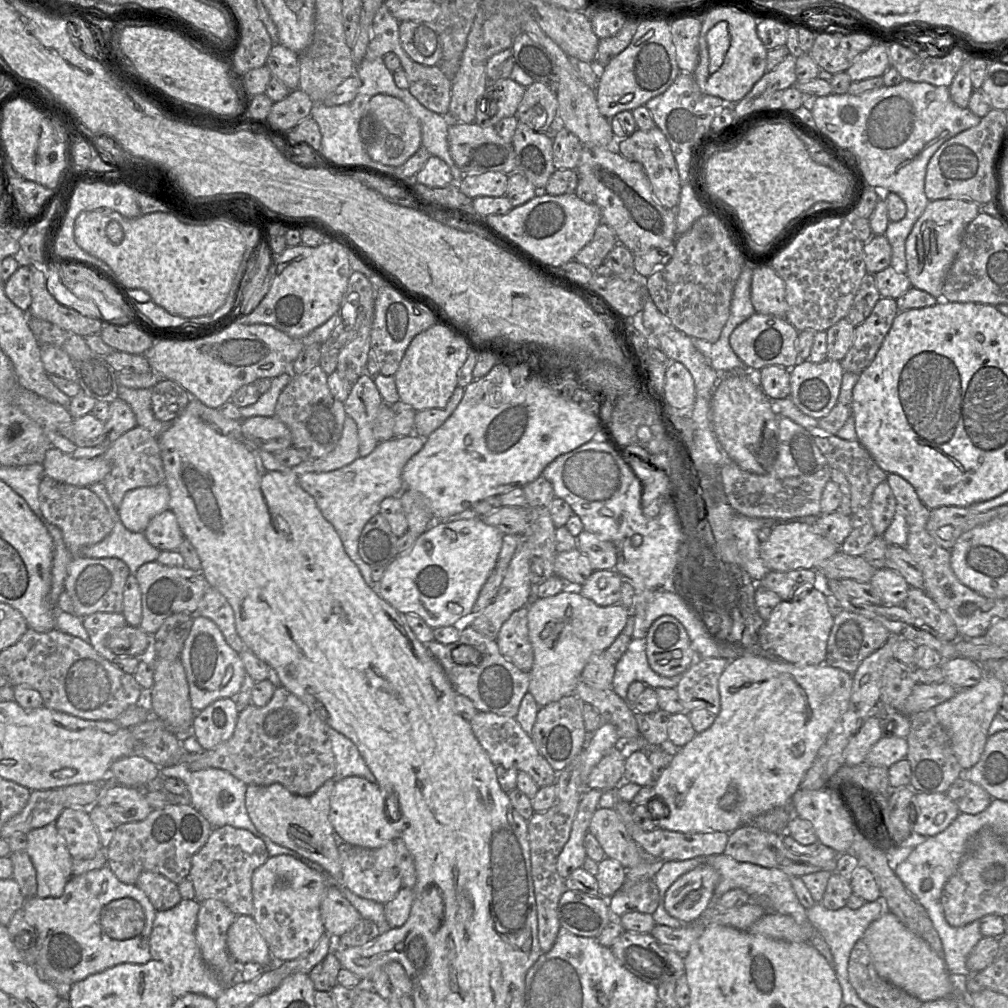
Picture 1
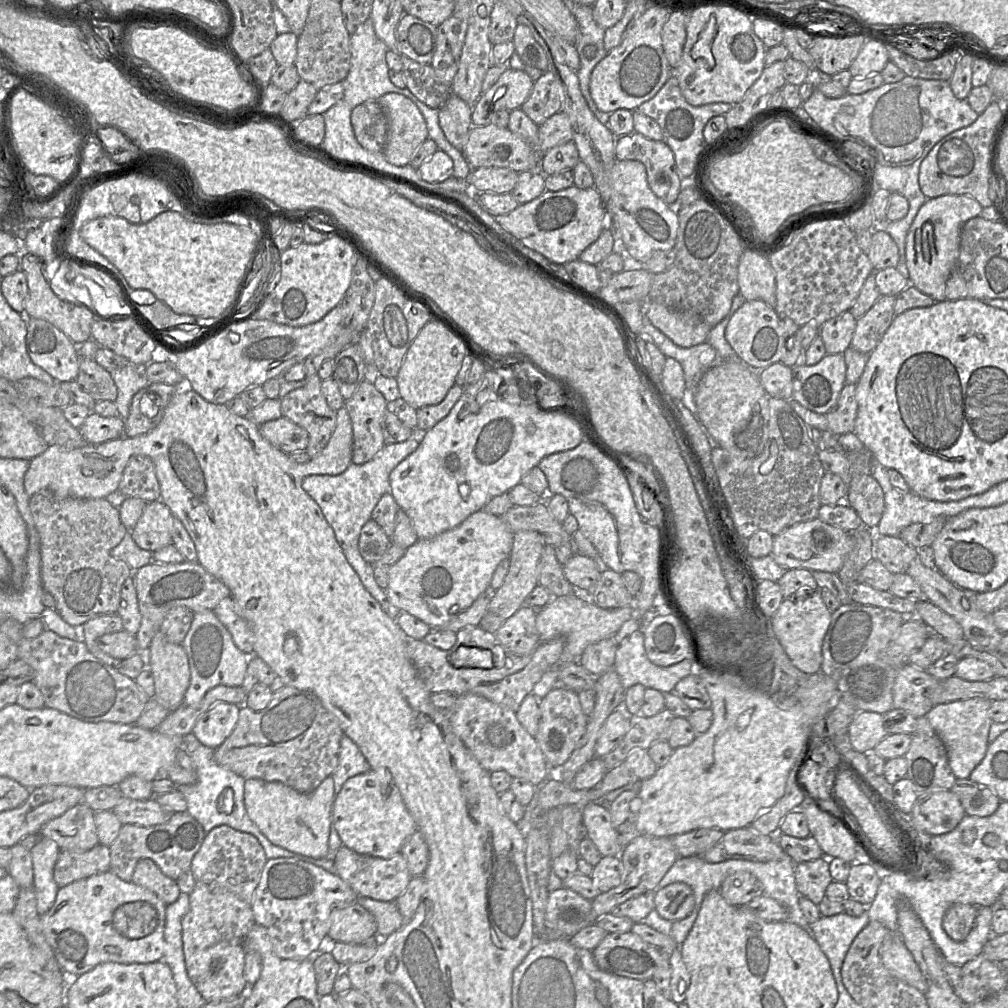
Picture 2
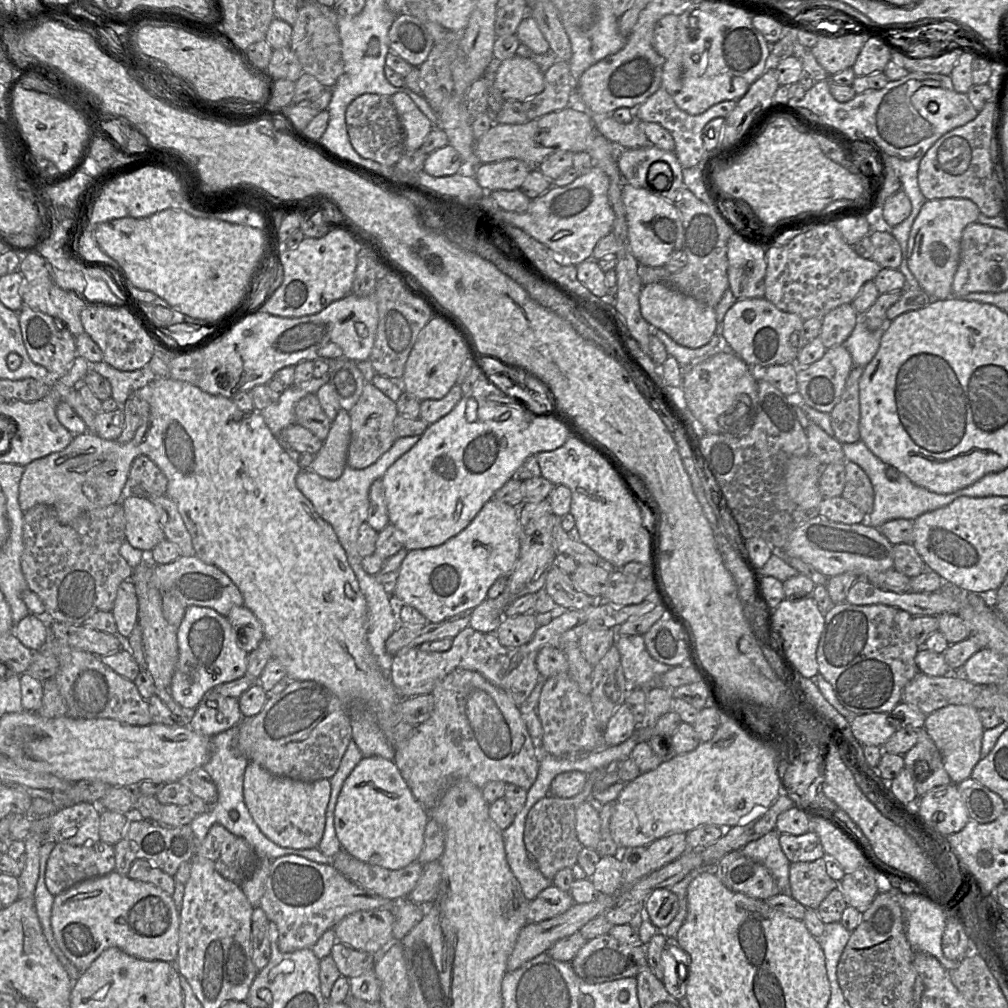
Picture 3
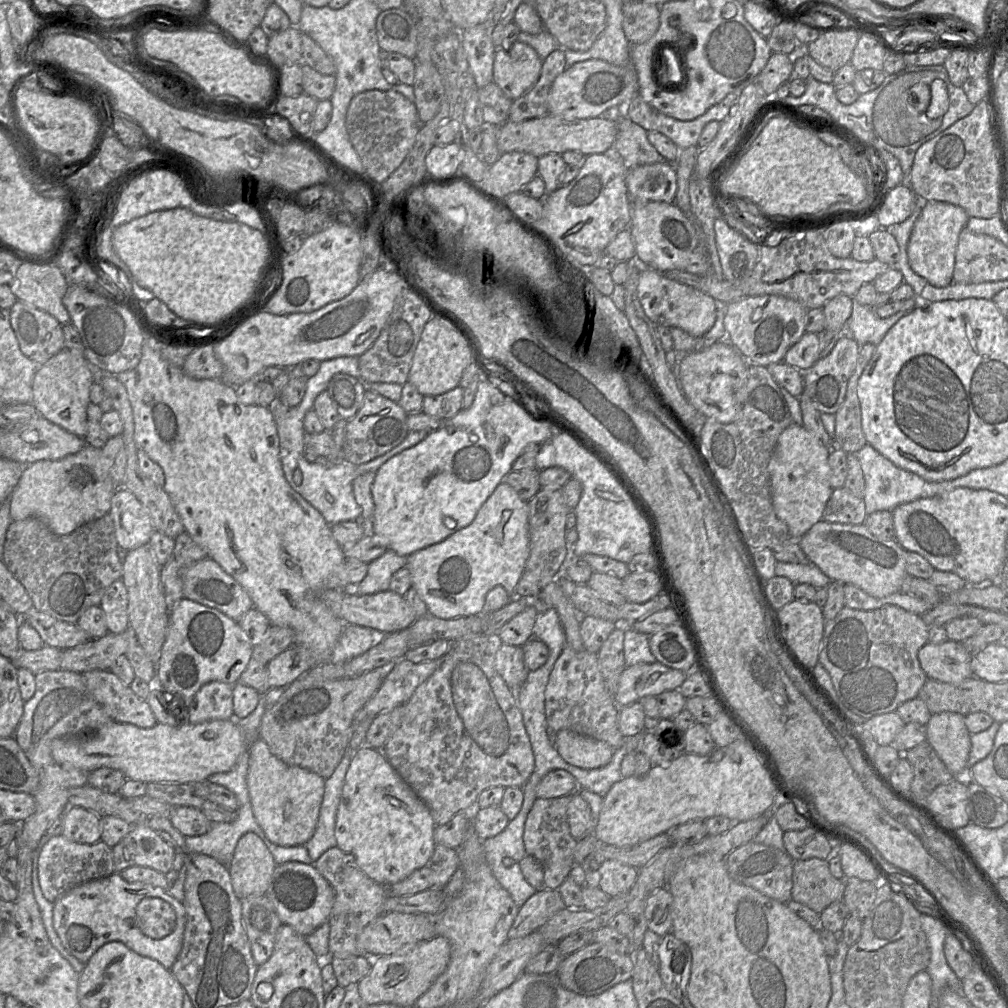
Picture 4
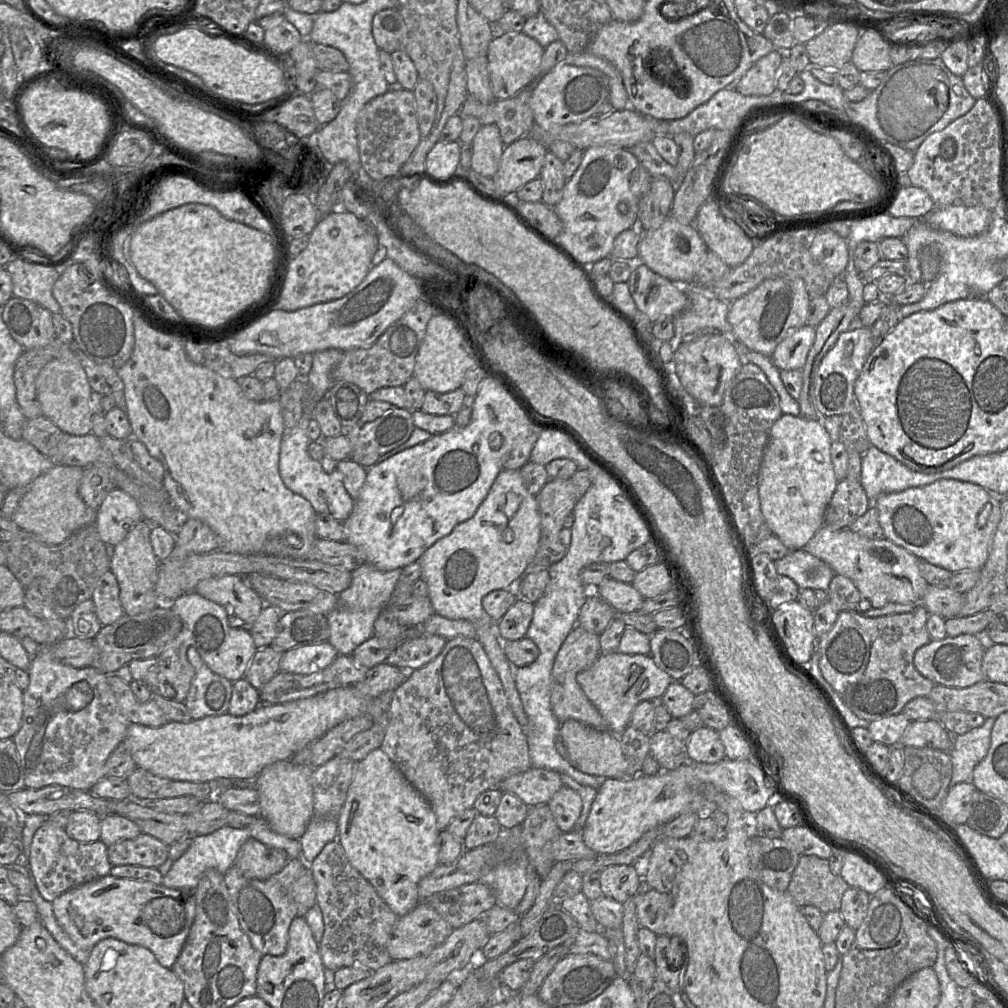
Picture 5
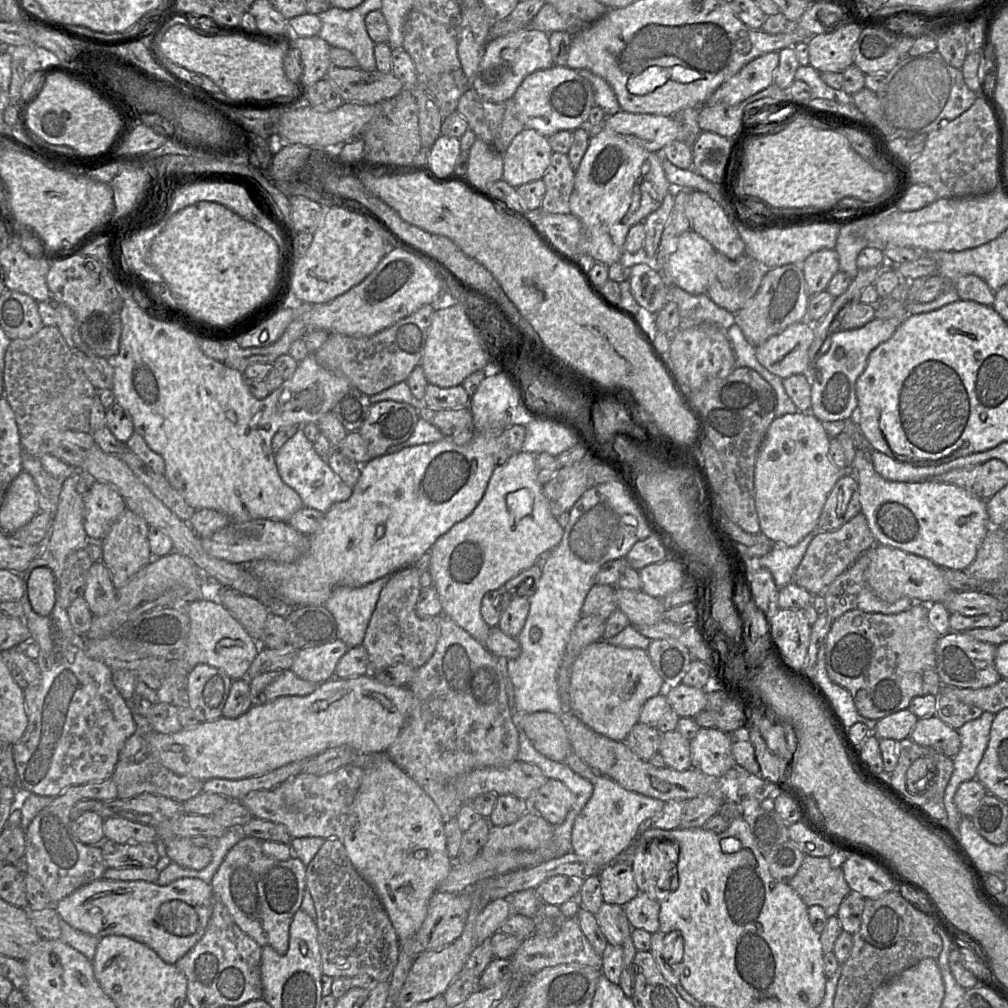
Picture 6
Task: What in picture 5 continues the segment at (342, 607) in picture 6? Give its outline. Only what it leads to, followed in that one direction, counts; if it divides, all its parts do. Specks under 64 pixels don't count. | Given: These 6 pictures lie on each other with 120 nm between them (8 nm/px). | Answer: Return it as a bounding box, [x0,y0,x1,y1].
[327,563,401,655]

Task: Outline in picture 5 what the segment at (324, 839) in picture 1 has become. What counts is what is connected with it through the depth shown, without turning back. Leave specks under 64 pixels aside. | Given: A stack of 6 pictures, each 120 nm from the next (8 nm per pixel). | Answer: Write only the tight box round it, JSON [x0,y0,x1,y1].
[254,759,314,840]

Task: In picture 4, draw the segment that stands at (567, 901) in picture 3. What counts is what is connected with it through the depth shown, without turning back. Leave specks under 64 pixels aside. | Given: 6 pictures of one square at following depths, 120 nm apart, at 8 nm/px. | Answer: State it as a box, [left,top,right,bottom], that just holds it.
[508,889,565,940]

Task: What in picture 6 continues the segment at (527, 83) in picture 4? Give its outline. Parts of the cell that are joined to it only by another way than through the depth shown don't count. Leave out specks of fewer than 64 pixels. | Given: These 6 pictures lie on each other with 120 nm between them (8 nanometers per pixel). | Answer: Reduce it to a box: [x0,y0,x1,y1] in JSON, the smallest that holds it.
[470,28,554,103]

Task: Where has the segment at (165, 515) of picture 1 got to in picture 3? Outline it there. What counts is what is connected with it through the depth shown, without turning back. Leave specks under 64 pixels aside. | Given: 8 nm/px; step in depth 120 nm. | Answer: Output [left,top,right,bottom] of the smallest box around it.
[121,493,166,553]

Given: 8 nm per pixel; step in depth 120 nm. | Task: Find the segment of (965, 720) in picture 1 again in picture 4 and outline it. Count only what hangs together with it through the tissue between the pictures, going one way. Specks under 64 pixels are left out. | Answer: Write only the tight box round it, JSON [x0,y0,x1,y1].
[926,712,971,777]

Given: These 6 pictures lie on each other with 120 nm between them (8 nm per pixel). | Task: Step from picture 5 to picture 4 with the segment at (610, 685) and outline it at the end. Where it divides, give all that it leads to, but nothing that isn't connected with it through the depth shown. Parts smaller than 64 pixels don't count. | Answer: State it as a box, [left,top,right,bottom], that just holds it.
[614,663,688,708]

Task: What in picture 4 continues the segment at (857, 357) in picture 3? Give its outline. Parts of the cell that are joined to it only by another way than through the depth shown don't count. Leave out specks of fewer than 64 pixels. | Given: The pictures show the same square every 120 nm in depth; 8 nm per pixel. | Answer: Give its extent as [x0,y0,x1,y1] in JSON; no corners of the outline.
[846,298,908,345]

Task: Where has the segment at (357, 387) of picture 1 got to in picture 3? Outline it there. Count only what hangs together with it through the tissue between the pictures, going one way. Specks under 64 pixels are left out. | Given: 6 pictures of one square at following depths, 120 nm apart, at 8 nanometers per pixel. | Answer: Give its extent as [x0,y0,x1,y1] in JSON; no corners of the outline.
[347,382,398,469]

